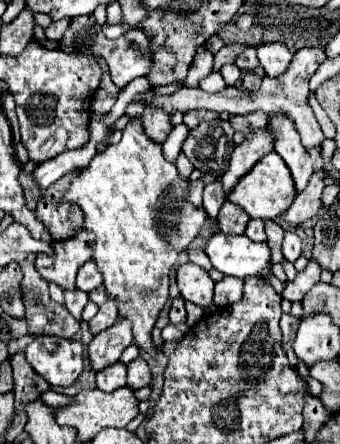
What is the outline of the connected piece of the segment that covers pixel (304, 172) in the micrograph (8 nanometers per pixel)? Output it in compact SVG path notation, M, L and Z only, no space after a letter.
M274 115L270 123L274 123L274 129L278 129L278 141L276 141L274 151L282 157L282 161L286 161L296 193L302 193L304 187L308 185L310 173L314 173L312 159L308 151L302 147L298 131L294 129L294 125L290 125L290 121L286 121L286 117Z

